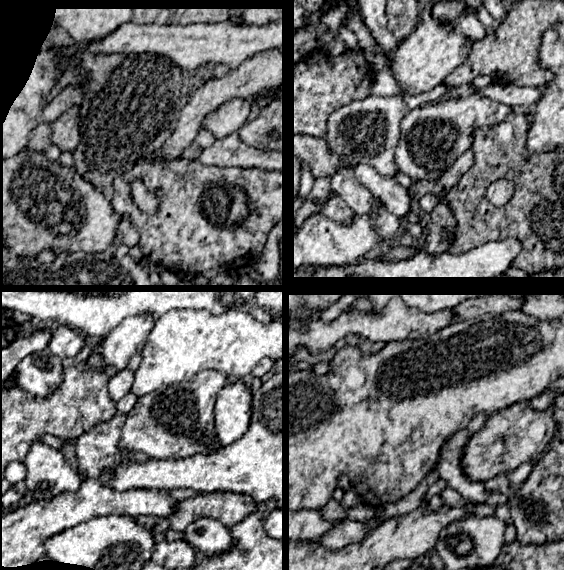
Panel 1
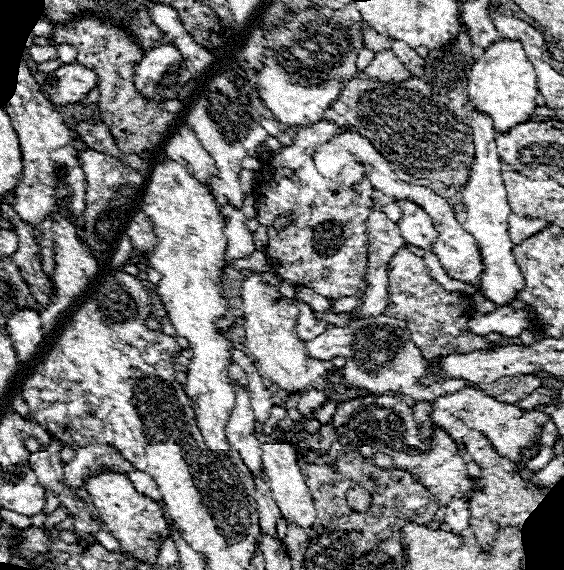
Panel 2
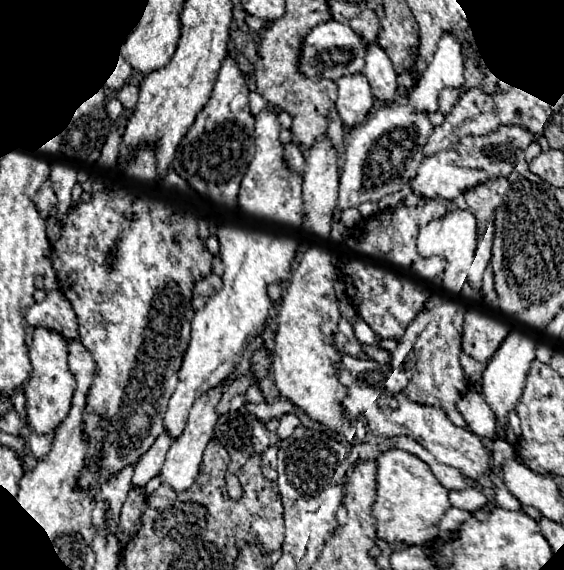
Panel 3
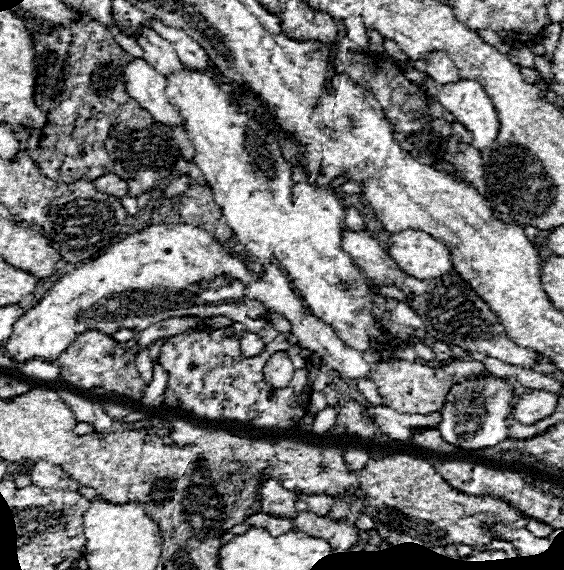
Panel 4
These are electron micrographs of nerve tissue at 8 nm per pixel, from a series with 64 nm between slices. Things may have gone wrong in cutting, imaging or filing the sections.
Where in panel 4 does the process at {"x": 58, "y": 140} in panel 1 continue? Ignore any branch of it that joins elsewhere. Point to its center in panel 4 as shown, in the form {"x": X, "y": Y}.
{"x": 276, "y": 500}

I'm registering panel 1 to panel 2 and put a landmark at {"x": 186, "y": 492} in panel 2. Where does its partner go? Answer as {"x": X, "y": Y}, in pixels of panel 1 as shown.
{"x": 491, "y": 385}

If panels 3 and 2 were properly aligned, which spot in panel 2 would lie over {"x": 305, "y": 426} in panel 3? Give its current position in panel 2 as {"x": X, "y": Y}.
{"x": 341, "y": 409}

